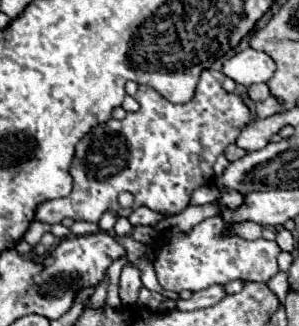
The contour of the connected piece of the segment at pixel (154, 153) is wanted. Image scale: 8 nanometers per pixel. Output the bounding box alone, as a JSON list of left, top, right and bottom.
[35,69,251,225]

